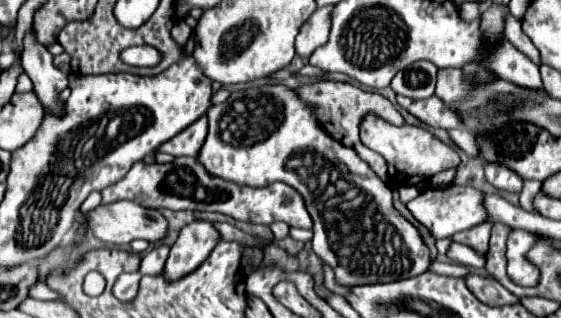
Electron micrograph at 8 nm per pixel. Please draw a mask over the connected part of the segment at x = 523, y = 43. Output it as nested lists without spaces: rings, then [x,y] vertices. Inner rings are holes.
[[[509,17],[507,19],[507,25],[505,25],[505,37],[507,41],[519,49],[523,55],[527,55],[535,65],[541,65],[541,55],[537,51],[537,47],[531,43],[529,37],[525,37],[525,33],[521,31],[521,21],[515,19],[515,17]]]

